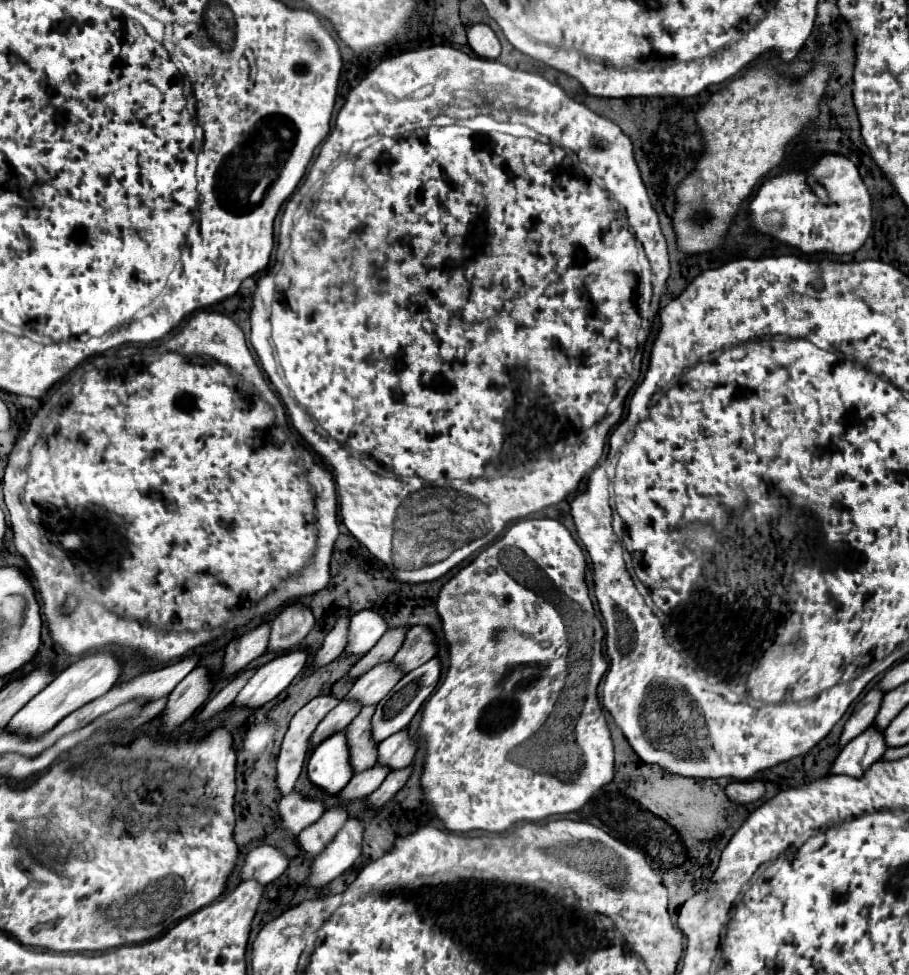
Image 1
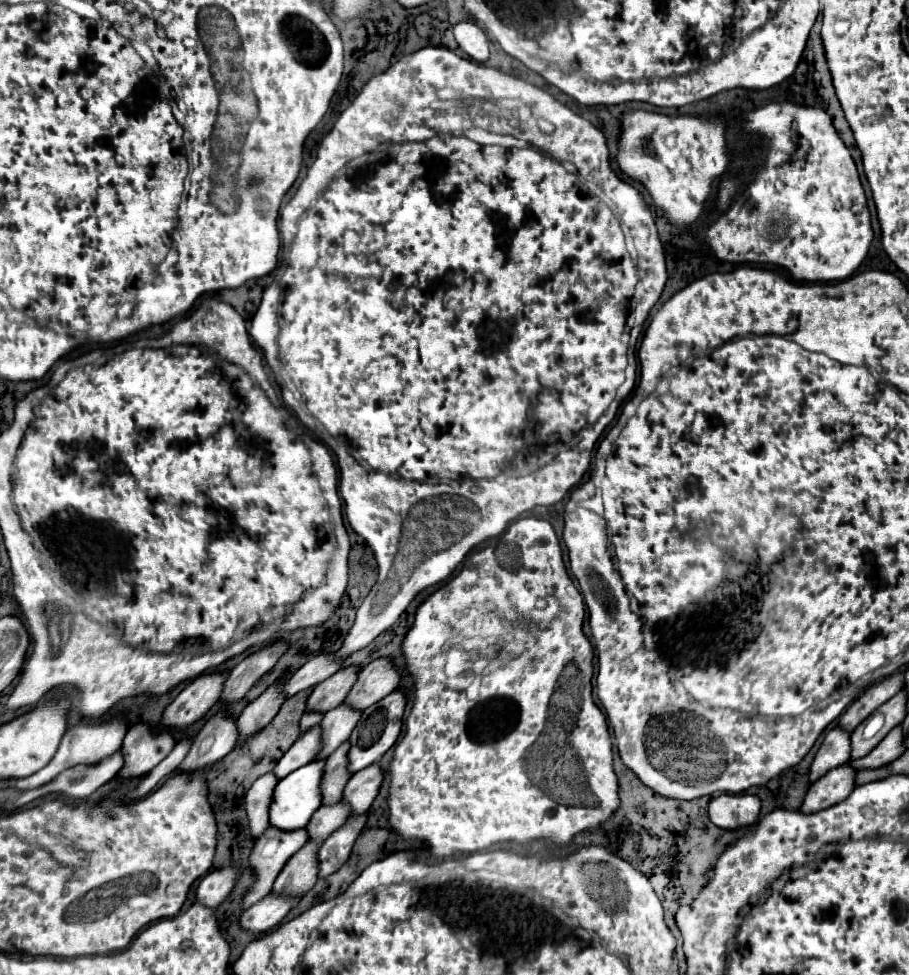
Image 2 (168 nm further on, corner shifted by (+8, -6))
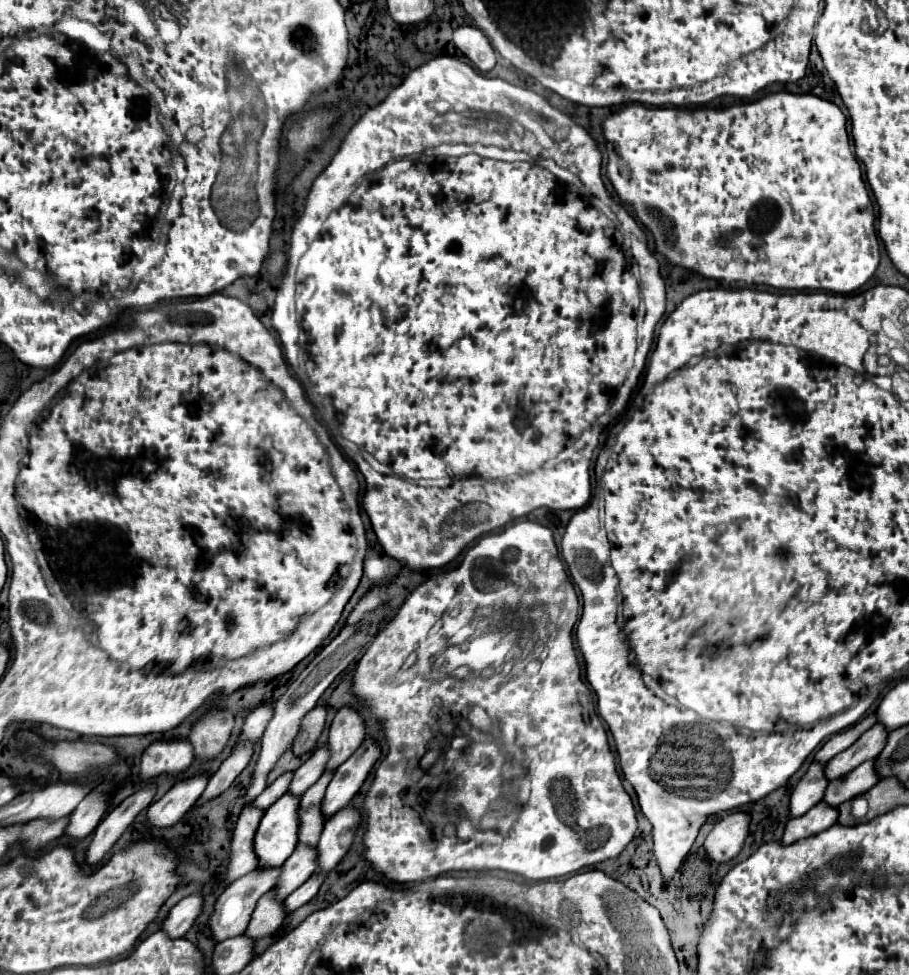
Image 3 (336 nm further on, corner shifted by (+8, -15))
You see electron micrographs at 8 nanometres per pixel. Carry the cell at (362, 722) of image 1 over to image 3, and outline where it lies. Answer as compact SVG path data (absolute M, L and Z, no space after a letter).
M323 773L321 779L309 787L303 797L299 799L299 843L303 845L309 845L309 847L315 847L317 841L319 841L319 835L323 831L323 825L325 825L325 819L321 815L321 799L325 795L325 789L331 781L333 773Z

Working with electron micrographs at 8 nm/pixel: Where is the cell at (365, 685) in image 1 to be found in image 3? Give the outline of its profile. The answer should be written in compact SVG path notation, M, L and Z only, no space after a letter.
M323 745L323 747L317 747L313 751L313 755L293 773L287 793L295 795L295 797L303 795L303 791L307 791L323 775L325 763L327 763L327 749Z

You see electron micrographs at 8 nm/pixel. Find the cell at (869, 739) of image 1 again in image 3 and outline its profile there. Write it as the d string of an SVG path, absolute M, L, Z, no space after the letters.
M819 803L813 809L809 809L803 817L795 817L787 821L781 843L797 843L799 839L813 837L815 833L821 833L823 829L835 825L835 821L837 821L837 809Z

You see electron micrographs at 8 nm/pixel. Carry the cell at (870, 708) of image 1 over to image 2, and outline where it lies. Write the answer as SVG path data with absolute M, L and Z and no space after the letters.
M837 726L825 736L825 740L811 764L811 774L809 774L811 782L821 778L827 770L831 770L839 764L845 764L849 758L851 758L851 732Z

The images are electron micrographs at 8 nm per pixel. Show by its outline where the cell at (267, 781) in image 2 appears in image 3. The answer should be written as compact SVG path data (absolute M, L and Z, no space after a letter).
M247 807L235 829L233 829L233 837L231 837L231 847L229 847L229 865L225 871L225 883L231 885L231 881L251 873L257 865L255 859L255 851L253 851L253 835L257 831L257 825L263 817L263 811Z

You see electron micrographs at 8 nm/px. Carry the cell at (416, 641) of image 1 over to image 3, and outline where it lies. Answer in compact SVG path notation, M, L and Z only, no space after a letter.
M343 707L337 711L331 727L329 727L329 761L325 765L325 771L335 771L347 757L355 753L355 749L363 743L365 725L357 711L351 707Z

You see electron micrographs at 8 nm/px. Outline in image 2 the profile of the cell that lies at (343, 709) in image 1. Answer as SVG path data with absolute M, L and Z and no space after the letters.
M319 726L307 730L303 736L297 738L297 742L277 762L275 776L285 778L289 772L315 760L315 754L319 754Z

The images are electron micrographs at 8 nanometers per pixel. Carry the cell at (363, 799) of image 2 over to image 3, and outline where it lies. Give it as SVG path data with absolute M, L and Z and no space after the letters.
M349 805L325 823L321 839L317 843L315 873L329 873L341 861L341 857L347 853L347 849L353 843L355 827L359 825L359 821L361 821L359 813Z

